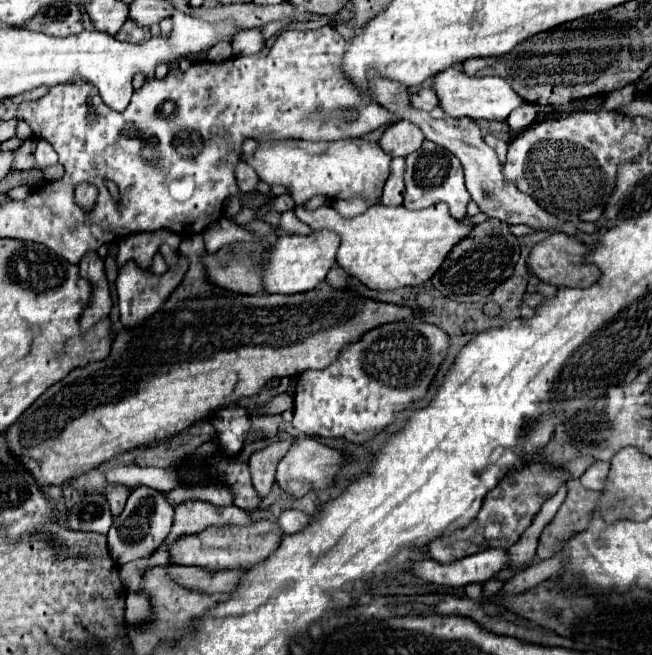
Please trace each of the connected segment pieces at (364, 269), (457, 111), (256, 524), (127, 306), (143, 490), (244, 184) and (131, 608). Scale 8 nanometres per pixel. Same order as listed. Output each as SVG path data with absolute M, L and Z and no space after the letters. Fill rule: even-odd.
M379 203L379 205L371 205L363 215L351 217L351 219L341 217L331 205L323 205L315 211L305 211L303 207L297 207L297 215L313 231L327 229L327 231L337 233L341 239L341 245L337 251L337 265L341 269L345 269L349 275L357 277L369 289L379 289L379 291L393 291L399 287L421 285L427 279L431 279L433 273L441 267L445 255L457 243L457 239L463 239L471 227L471 225L465 225L461 221L455 221L449 215L449 209L445 207L445 203L437 203L437 205L431 205L427 209L419 209L419 211L409 211L405 207L385 207Z
M449 67L441 71L441 75L435 77L437 97L441 99L441 107L445 109L447 117L471 117L471 119L487 119L487 121L505 121L511 111L523 107L523 105L533 105L531 101L523 99L517 95L511 85L503 77L469 77L457 67Z
M253 521L251 525L243 525L243 527L209 527L197 535L181 535L173 543L169 543L167 549L169 549L169 561L175 565L199 567L209 571L247 569L267 559L279 547L281 537L283 531L277 527L277 523Z
M181 257L179 261L179 267L175 271L169 271L161 277L153 275L151 271L145 271L141 269L135 261L127 261L121 269L119 269L119 275L117 275L117 303L119 303L119 313L121 313L121 323L125 327L135 327L137 323L141 323L143 319L147 319L149 315L153 315L161 303L169 297L169 293L181 283L183 275L187 271L187 261Z
M137 487L131 497L127 499L127 505L119 517L115 517L113 527L107 533L109 541L109 551L117 563L133 561L137 557L143 557L143 545L145 553L151 553L155 547L167 539L171 527L173 527L173 517L175 517L175 507L169 503L167 495L151 489L151 487Z
M239 161L239 163L235 165L235 179L237 179L239 191L243 191L243 193L253 191L255 185L257 185L257 181L259 181L257 173L255 173L245 161Z
M129 593L127 595L127 607L125 607L125 619L129 625L143 623L149 619L149 601L141 593Z

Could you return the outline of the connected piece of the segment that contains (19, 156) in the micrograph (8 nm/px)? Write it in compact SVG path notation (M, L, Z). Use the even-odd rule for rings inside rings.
M27 139L21 147L17 147L13 151L13 169L33 169L35 167L33 151L35 151L35 139Z

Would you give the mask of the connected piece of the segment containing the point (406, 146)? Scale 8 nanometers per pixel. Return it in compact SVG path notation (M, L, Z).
M401 119L391 123L383 137L379 139L381 149L387 151L391 157L407 157L411 153L415 153L421 145L423 145L425 137L421 135L421 129L415 127L413 123Z

